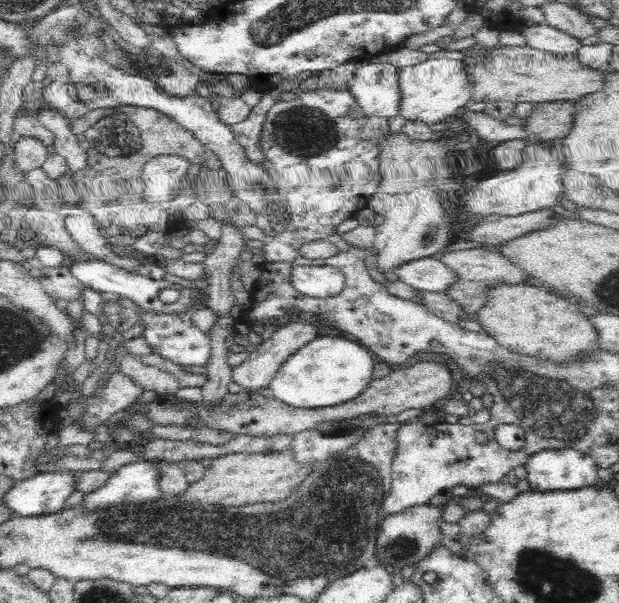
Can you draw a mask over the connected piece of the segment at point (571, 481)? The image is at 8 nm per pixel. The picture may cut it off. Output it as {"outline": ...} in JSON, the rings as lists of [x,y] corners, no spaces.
{"outline":[[[571,448],[537,452],[524,465],[531,492],[575,490],[599,480],[593,458]]]}

